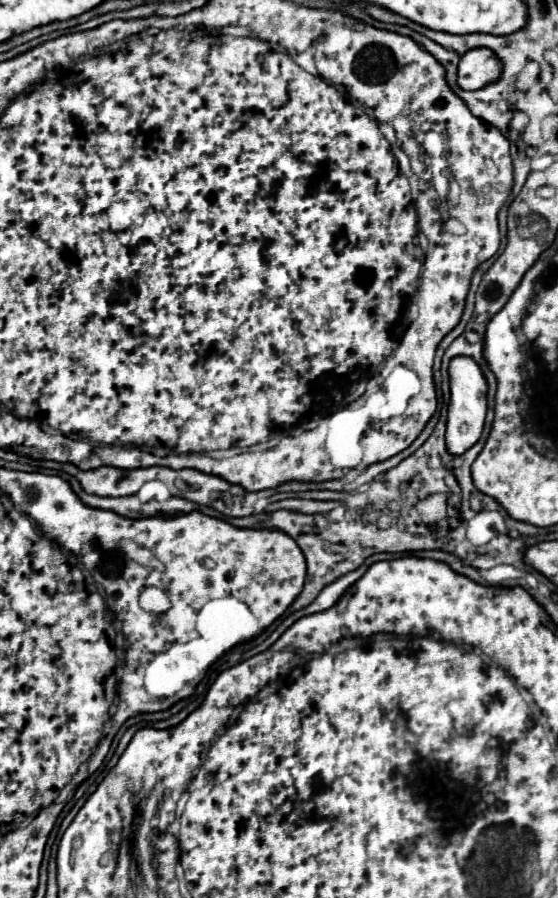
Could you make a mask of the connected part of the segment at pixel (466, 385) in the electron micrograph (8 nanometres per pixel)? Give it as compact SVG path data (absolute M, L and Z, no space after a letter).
M454 357L450 361L450 405L448 405L448 423L446 423L446 447L452 455L462 455L468 451L482 435L486 419L486 379L482 369L472 357Z

